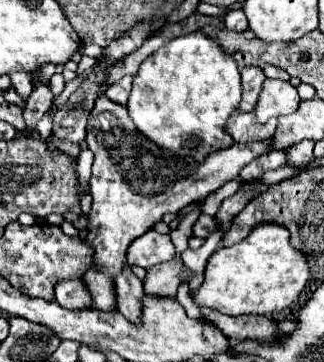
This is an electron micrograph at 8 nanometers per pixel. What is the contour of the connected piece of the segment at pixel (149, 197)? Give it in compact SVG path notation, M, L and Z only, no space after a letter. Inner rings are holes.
M99 95L87 123L87 147L93 151L93 175L91 197L93 207L89 213L87 241L93 247L93 261L83 273L83 283L91 293L91 305L87 309L115 311L115 273L123 269L127 261L127 249L131 241L147 233L165 213L179 213L193 201L201 201L227 181L235 179L239 171L261 155L271 151L271 139L253 143L235 143L229 149L211 153L203 163L179 159L147 141L135 129L127 109Z

